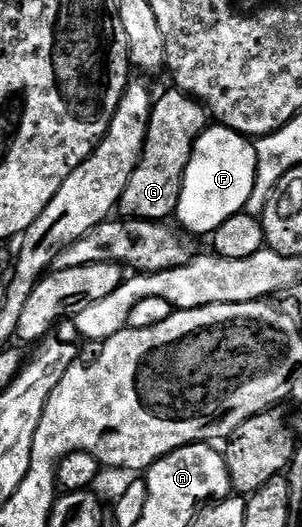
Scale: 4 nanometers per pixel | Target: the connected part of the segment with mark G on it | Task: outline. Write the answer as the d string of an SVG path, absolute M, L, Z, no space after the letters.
M173 87L167 89L163 97L155 100L142 158L118 201L121 216L126 219L166 221L177 214L184 171L190 162L196 139L208 127L206 108L196 98Z

